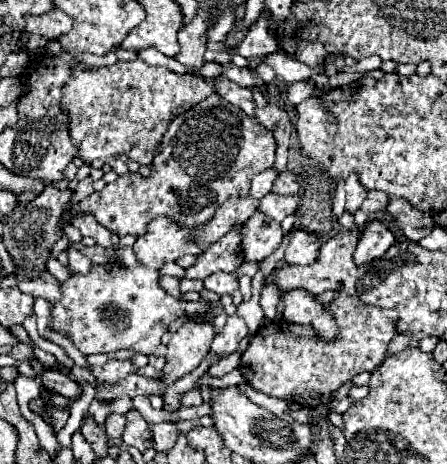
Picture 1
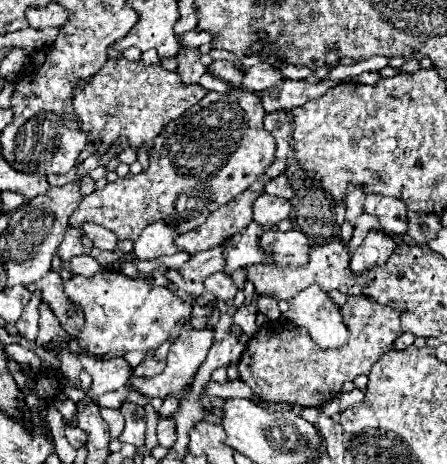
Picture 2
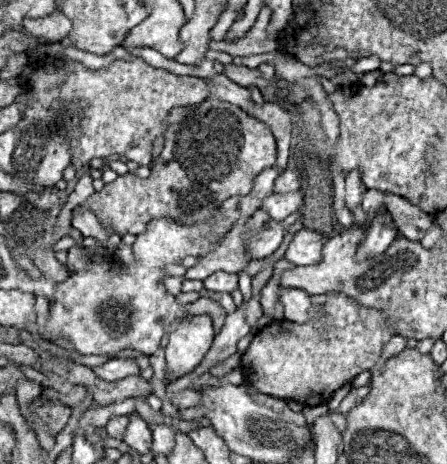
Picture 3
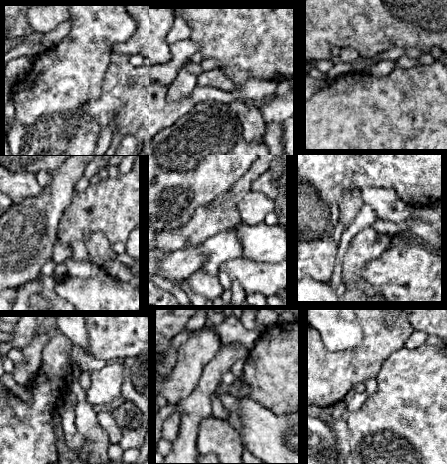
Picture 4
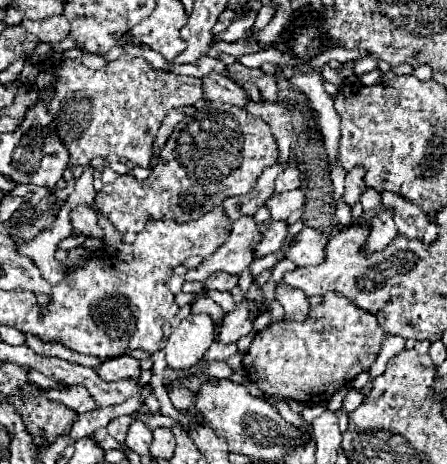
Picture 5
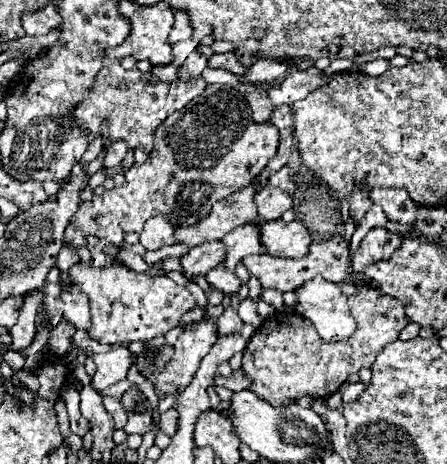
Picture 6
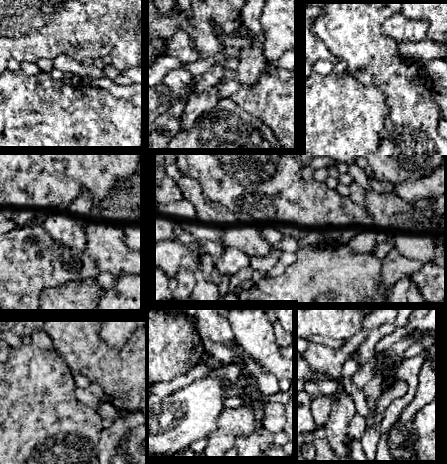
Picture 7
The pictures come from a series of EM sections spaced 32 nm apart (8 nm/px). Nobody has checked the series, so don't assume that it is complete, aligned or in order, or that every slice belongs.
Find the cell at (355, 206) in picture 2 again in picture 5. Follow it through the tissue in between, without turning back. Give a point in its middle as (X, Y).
(354, 183)

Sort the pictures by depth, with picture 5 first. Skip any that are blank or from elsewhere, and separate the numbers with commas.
5, 3, 1, 7, 2, 6, 4

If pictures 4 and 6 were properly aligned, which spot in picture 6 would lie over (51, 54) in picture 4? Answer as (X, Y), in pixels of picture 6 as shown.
(43, 58)

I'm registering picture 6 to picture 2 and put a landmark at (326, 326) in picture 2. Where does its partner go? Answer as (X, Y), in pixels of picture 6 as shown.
(330, 317)

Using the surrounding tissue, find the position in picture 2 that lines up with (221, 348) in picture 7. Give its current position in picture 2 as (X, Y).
(220, 366)

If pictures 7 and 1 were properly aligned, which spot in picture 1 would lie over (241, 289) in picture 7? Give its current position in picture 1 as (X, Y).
(212, 310)

